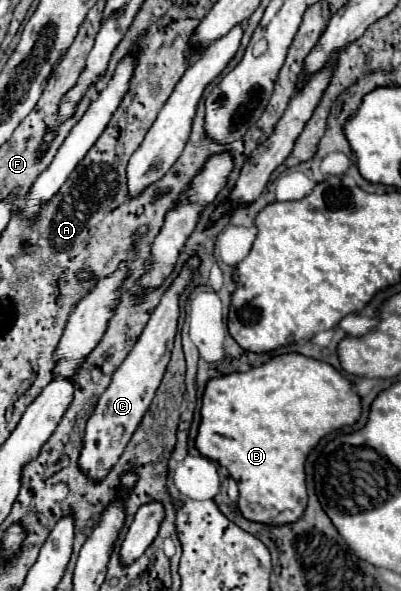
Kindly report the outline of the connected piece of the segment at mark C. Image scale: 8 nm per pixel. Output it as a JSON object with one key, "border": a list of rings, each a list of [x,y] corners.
{"border":[[[191,257],[183,265],[181,273],[177,275],[173,285],[163,295],[157,309],[151,313],[151,319],[149,319],[147,327],[143,329],[141,337],[137,339],[133,351],[125,357],[121,367],[113,373],[113,379],[109,383],[109,387],[99,397],[99,401],[97,401],[97,405],[95,405],[87,425],[85,425],[83,447],[81,447],[79,461],[77,461],[79,469],[85,471],[89,481],[101,481],[109,473],[109,469],[117,463],[123,449],[127,447],[133,431],[141,423],[145,411],[149,409],[151,399],[153,399],[153,395],[155,395],[155,391],[161,383],[161,377],[165,373],[165,367],[169,363],[171,349],[173,349],[173,339],[175,339],[177,319],[179,319],[179,295],[191,283],[191,277],[193,277],[191,273],[197,267],[199,267],[197,257]]]}

